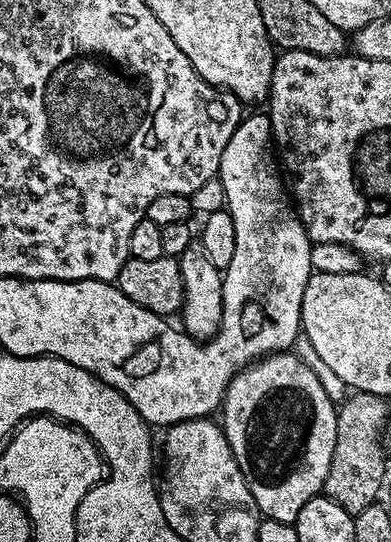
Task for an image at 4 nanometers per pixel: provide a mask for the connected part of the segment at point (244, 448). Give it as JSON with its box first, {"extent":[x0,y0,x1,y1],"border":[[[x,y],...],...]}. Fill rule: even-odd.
{"extent":[222,351,336,524],"border":[[[292,351],[261,357],[232,377],[224,392],[222,428],[250,487],[250,495],[254,495],[254,503],[267,520],[293,524],[298,519],[298,511],[323,490],[330,459],[334,459],[336,411],[330,395],[326,395],[322,383],[318,383],[318,375]]]}

